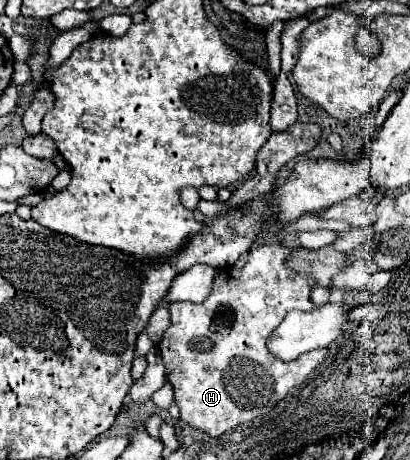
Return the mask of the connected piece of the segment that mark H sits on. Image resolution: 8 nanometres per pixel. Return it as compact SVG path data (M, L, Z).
M253 246L249 250L249 262L243 266L243 268L223 268L215 282L213 282L213 290L209 294L209 298L201 304L193 304L193 302L173 302L171 304L171 326L167 328L167 332L163 334L163 340L159 342L159 352L163 356L163 362L165 362L165 370L167 370L167 378L171 380L173 388L175 388L175 404L179 406L179 412L181 412L181 420L187 422L189 426L195 426L199 430L205 430L209 436L221 436L225 434L227 430L243 424L243 422L249 422L253 418L261 418L263 414L271 412L271 408L295 386L299 386L321 362L323 358L327 356L327 350L317 350L317 352L311 352L311 354L303 354L301 360L293 360L293 362L283 362L275 356L271 356L265 348L265 342L271 334L271 330L275 330L275 326L279 326L279 322L283 322L283 318L291 312L291 310L301 310L301 312L307 312L307 310L313 310L313 304L309 300L309 294L313 290L313 282L309 278L303 278L299 274L295 274L293 270L287 270L283 266L283 260L285 256L289 254L291 250L289 248L283 248L283 246Z

